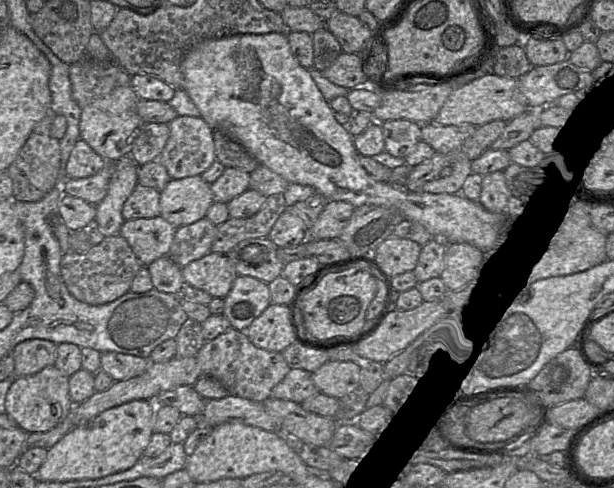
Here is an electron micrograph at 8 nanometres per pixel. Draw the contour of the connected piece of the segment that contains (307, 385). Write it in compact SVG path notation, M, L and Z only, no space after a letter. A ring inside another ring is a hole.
M291 368L285 377L274 386L271 397L301 403L317 393L321 392L318 391L312 381L311 372Z

